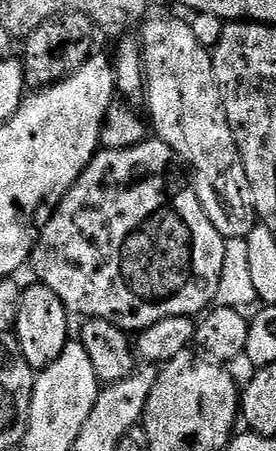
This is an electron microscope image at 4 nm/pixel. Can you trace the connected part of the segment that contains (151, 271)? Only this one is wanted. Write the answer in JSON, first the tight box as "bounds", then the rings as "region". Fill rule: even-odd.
{"bounds":[30,139,226,331],"region":[[[149,139],[126,151],[100,149],[35,238],[30,258],[35,280],[50,287],[69,314],[97,317],[125,331],[149,329],[167,317],[203,314],[216,299],[226,239],[210,223],[189,181],[189,170],[165,141]]]}

